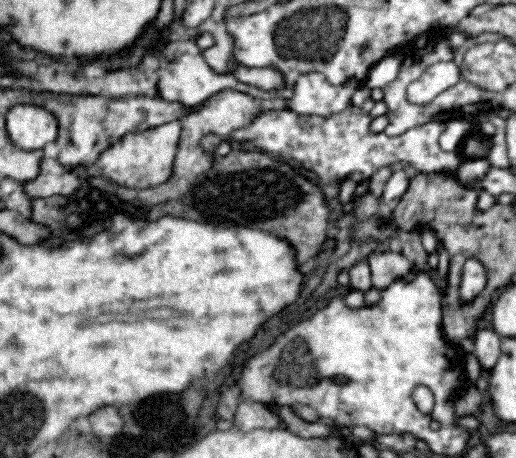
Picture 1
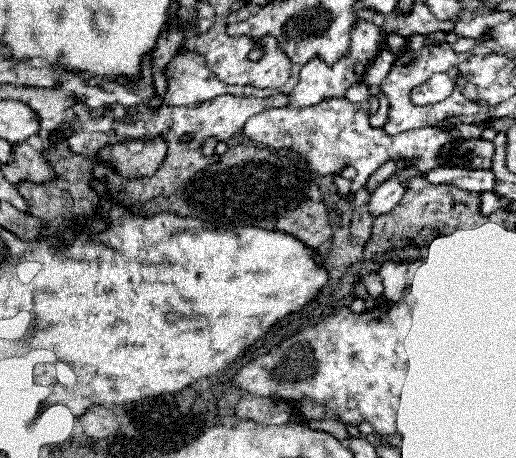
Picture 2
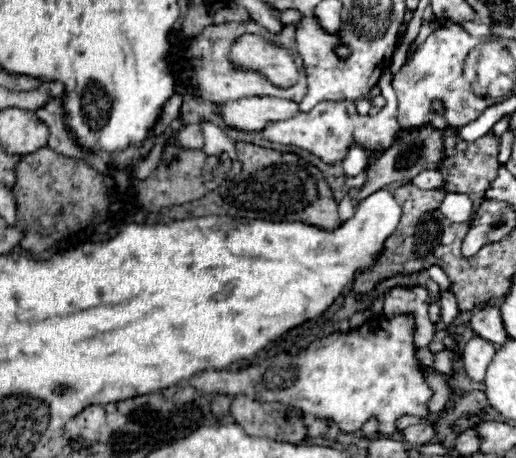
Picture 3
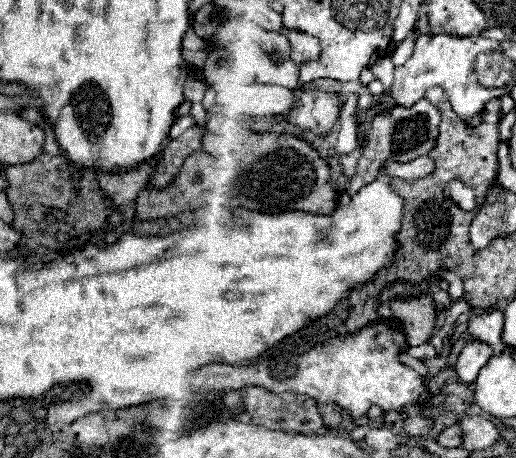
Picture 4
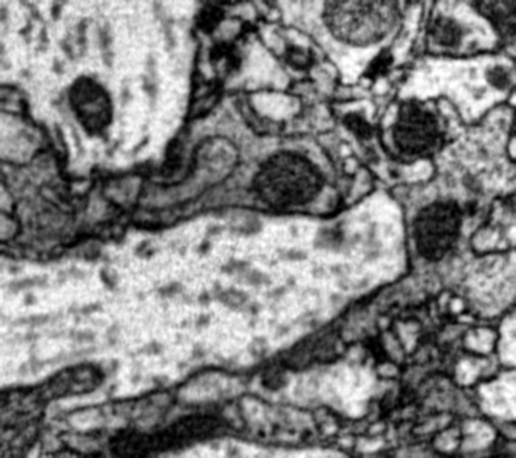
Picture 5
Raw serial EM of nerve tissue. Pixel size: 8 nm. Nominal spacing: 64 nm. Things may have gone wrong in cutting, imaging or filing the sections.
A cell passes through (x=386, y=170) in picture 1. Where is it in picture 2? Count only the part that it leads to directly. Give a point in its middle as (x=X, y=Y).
(x=383, y=175)

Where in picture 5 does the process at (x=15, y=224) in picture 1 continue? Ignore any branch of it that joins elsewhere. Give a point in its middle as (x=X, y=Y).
(x=1, y=228)

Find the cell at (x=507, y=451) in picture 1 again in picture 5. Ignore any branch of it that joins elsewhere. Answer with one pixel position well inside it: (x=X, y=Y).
(x=478, y=435)

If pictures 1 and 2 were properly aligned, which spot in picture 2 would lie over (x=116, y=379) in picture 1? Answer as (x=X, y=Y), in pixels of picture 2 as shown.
(x=116, y=380)

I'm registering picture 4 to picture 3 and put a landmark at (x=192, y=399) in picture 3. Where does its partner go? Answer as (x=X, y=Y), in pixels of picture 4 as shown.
(x=200, y=395)

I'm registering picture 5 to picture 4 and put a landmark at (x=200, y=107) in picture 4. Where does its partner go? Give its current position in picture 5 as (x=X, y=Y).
(x=203, y=99)

